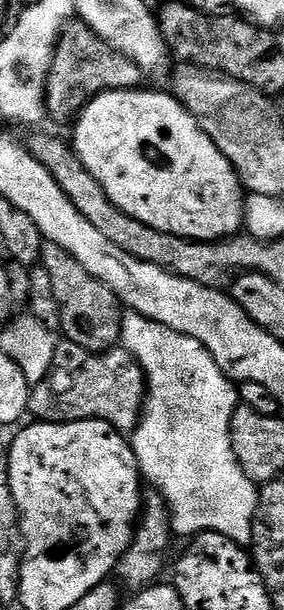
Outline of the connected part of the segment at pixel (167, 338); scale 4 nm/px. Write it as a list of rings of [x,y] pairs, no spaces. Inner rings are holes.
[[[129,311],[121,318],[120,344],[139,362],[145,373],[145,408],[141,410],[141,422],[131,434],[133,453],[137,456],[137,468],[140,469],[142,478],[149,481],[154,490],[161,494],[165,505],[169,508],[169,519],[173,522],[173,531],[178,538],[194,535],[216,535],[226,537],[228,541],[245,543],[253,535],[253,519],[257,515],[257,498],[259,486],[239,467],[239,459],[235,459],[235,451],[231,447],[231,419],[233,412],[239,408],[239,389],[234,382],[226,377],[223,371],[219,371],[219,363],[211,359],[211,351],[199,339],[193,339],[191,335],[185,335],[179,331],[173,331],[171,327],[165,327],[163,323],[157,323],[147,319],[143,315]]]

